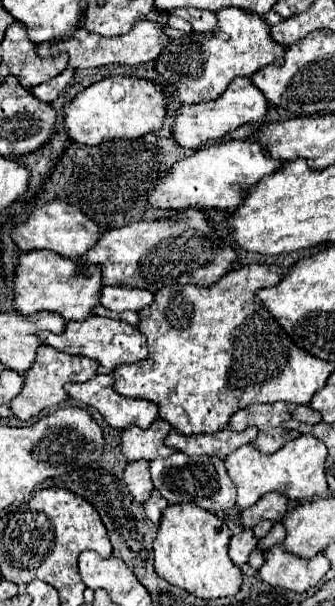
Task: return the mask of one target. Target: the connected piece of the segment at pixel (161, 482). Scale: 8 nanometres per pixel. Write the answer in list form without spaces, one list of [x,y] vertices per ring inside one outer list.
[[[175,451],[167,459],[153,459],[151,461],[151,479],[157,491],[165,495],[165,499],[175,503],[195,503],[205,511],[227,511],[235,507],[235,487],[231,477],[227,475],[225,463],[219,457],[209,455],[185,455]]]

